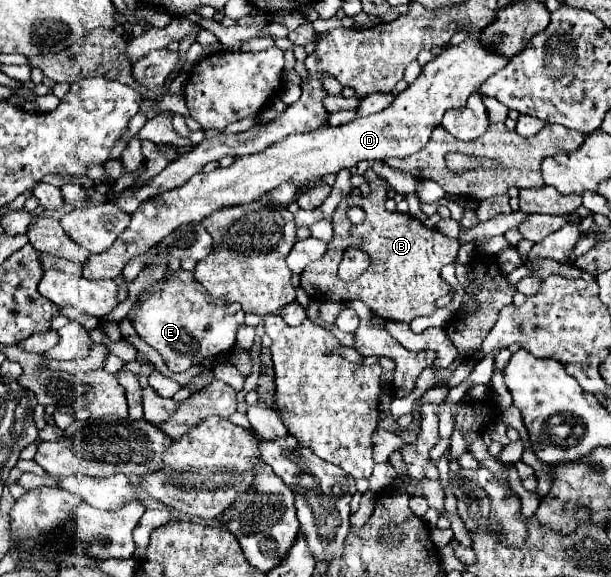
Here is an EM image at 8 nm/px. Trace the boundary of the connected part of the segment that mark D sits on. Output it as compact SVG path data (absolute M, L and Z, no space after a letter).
M469 35L461 45L447 47L433 61L429 61L421 75L401 91L395 101L373 115L353 119L337 127L319 127L311 133L295 133L269 145L265 151L255 155L245 155L235 159L229 167L217 167L211 173L197 173L185 185L159 193L145 201L135 213L129 227L119 235L119 239L101 255L91 255L83 265L83 277L87 279L115 279L121 275L123 267L135 257L143 255L147 249L157 245L163 237L173 233L177 227L187 223L199 223L209 213L251 203L263 193L275 189L283 181L293 183L299 191L317 185L325 175L337 175L345 167L355 167L361 161L385 161L389 157L407 157L417 153L427 145L431 133L441 125L443 115L449 109L459 109L467 103L471 93L479 91L479 85L487 77L495 75L507 65L507 57L499 57L487 51L477 35Z

